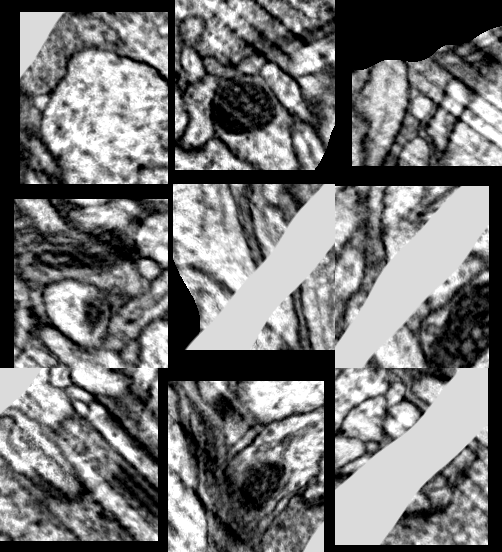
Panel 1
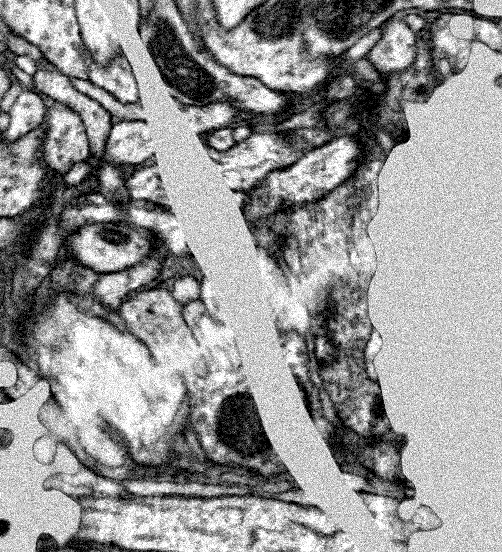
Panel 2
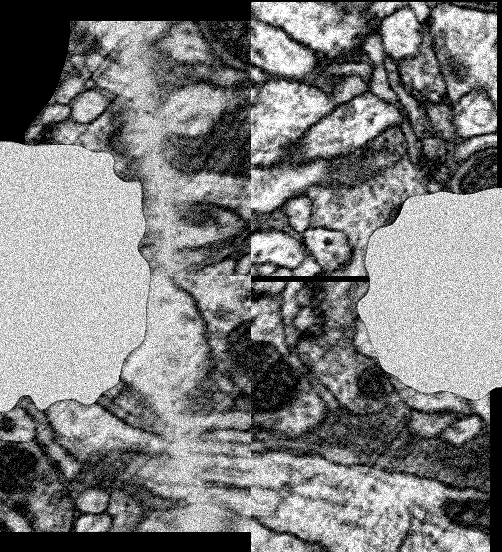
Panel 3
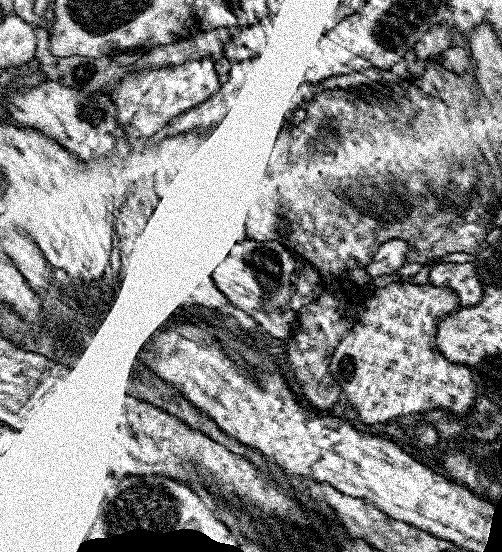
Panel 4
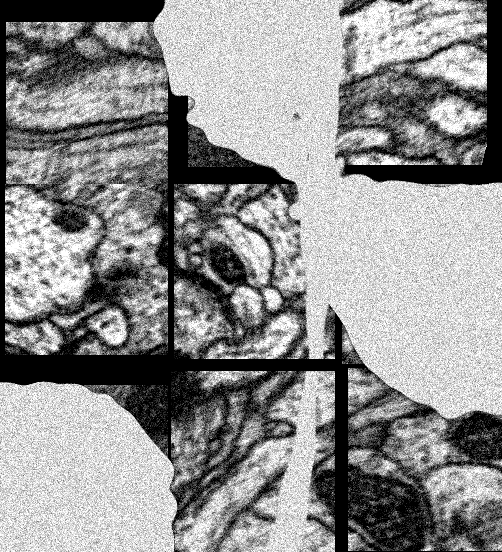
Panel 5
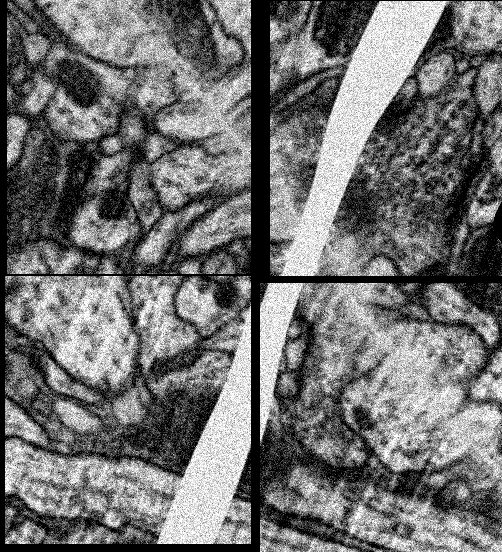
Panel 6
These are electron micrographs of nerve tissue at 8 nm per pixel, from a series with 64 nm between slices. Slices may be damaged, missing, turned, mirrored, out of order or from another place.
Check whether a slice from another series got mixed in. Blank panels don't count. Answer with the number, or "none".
none

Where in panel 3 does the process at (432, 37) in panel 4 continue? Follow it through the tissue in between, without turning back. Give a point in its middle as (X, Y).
(401, 36)

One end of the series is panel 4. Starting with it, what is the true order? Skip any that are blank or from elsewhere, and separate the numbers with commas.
4, 5, 6, 1, 2, 3

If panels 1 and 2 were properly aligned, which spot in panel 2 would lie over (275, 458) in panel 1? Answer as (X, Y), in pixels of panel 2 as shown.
(224, 401)

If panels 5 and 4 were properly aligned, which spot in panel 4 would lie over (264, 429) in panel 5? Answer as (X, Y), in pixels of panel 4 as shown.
(233, 79)

